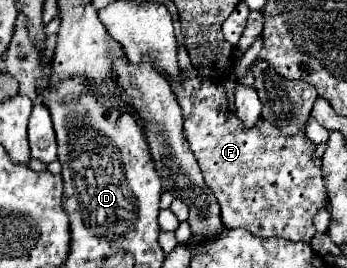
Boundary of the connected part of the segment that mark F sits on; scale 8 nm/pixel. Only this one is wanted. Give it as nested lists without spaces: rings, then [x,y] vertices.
[[[177,44],[177,60],[181,70],[179,78],[183,80],[171,82],[171,88],[183,110],[185,136],[207,186],[221,206],[225,228],[243,228],[259,238],[277,236],[291,242],[311,242],[315,236],[313,214],[327,202],[321,158],[313,158],[315,146],[305,136],[281,136],[265,120],[257,128],[245,128],[237,116],[227,112],[223,86],[205,80],[191,66],[183,44]]]

